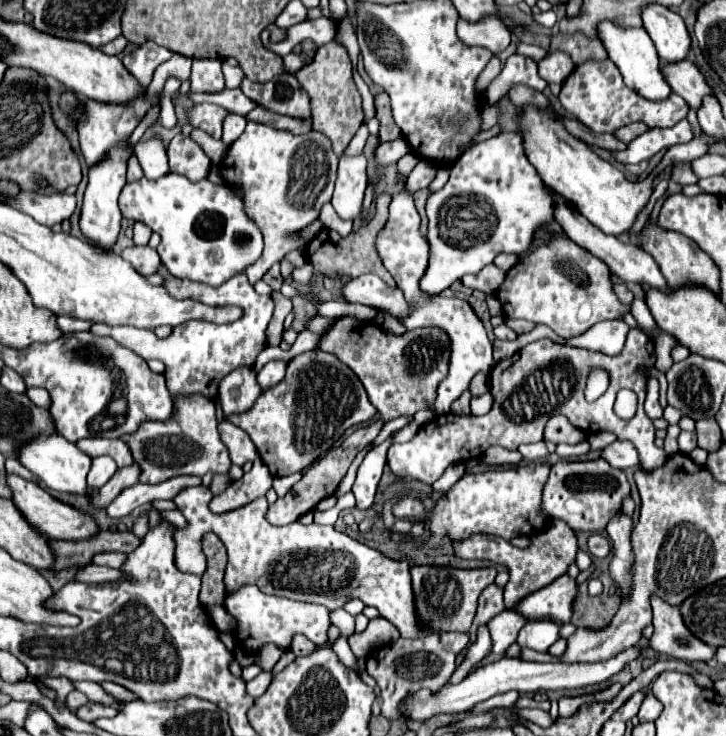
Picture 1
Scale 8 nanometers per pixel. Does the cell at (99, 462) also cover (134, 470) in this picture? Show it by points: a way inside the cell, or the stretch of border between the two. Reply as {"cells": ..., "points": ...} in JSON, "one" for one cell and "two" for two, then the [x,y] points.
{"cells":"two","points":[[92,494],[96,494],[97,490],[100,490],[114,476],[114,473],[119,468]]}

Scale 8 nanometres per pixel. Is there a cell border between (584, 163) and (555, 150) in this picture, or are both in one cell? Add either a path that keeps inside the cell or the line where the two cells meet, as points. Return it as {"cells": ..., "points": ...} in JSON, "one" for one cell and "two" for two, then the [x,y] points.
{"cells":"one","points":[[555,153]]}

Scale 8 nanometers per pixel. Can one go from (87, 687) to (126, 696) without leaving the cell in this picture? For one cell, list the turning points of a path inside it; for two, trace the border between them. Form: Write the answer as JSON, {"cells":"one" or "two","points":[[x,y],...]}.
{"cells":"two","points":[[100,683],[107,693],[110,693],[111,695],[113,695],[113,697],[116,698]]}

